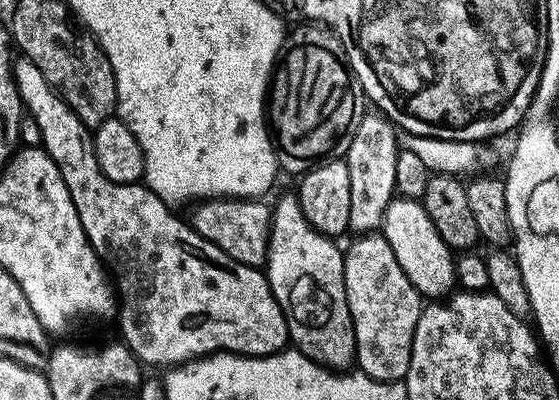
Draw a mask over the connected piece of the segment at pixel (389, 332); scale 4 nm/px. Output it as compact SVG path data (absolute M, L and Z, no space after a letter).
M361 234L356 237L357 240L350 248L344 249L345 254L345 289L347 290L347 306L351 310L351 322L355 326L355 342L357 343L356 367L363 373L376 380L382 380L384 384L404 381L407 374L407 366L411 366L411 346L415 338L415 326L419 326L421 309L423 307L423 297L420 292L411 286L411 278L403 274L403 266L399 266L399 261L395 258L395 253L391 251L391 242L383 234Z

